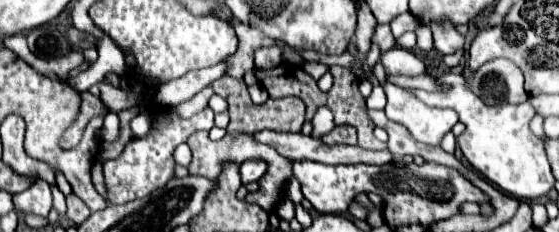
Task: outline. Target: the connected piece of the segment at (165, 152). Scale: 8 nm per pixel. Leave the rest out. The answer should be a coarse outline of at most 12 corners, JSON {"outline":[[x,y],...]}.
{"outline":[[209,107],[171,113],[161,131],[133,139],[103,163],[109,203],[141,199],[173,177],[173,151],[213,127]]}

